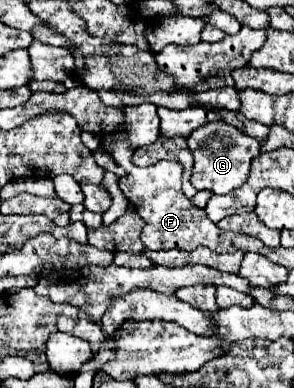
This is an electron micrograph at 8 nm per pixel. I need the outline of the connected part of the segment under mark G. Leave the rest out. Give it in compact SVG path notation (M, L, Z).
M216 120L188 136L188 148L194 156L194 170L192 170L192 186L196 190L212 190L214 194L228 194L240 188L248 180L250 162L260 154L258 142L244 132L236 130L234 126Z

